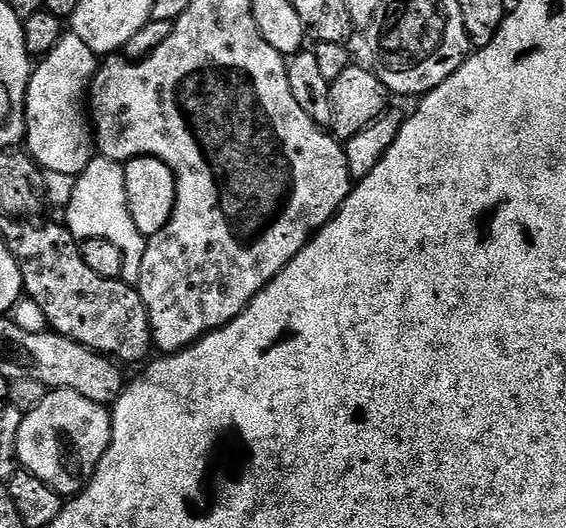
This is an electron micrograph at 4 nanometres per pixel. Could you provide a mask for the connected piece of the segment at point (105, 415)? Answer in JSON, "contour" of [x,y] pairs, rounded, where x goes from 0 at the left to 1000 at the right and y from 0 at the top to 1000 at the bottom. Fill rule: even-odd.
{"contour":[[[83,739],[78,752],[78,767],[48,778],[35,805],[34,831],[28,835],[32,852],[32,875],[37,890],[57,896],[78,911],[99,934],[113,941],[129,941],[141,936],[159,915],[159,905],[170,896],[177,873],[194,841],[198,828],[198,786],[182,765],[170,759],[155,759],[155,752],[141,752],[133,741]]]}

